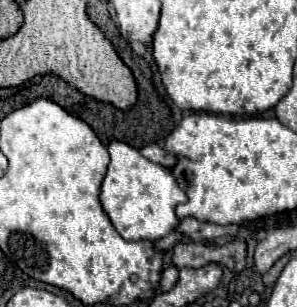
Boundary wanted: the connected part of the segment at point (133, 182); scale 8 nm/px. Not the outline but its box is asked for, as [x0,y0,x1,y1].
[101,140,187,240]

